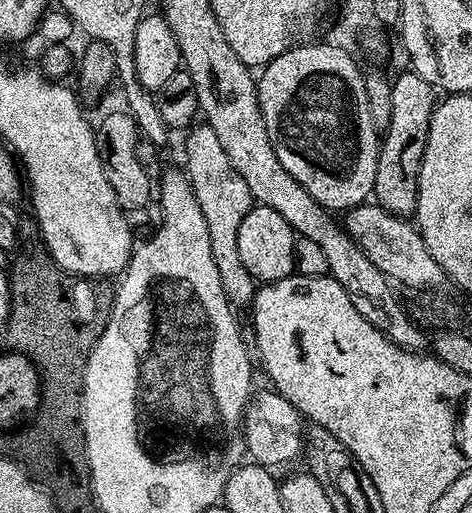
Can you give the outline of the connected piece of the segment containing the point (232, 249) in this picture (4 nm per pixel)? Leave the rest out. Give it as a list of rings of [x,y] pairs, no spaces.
[[[193,124],[187,130],[186,136],[188,136],[184,141],[184,153],[188,156],[186,172],[194,187],[198,207],[202,207],[206,227],[210,230],[210,251],[214,251],[214,263],[218,263],[222,291],[226,291],[233,306],[251,306],[258,285],[252,280],[246,267],[242,267],[242,258],[238,255],[238,227],[242,227],[242,219],[246,219],[246,215],[252,210],[254,204],[250,187],[246,187],[246,179],[242,179],[242,175],[234,171],[234,163],[230,163],[218,135],[214,135],[209,125]]]

